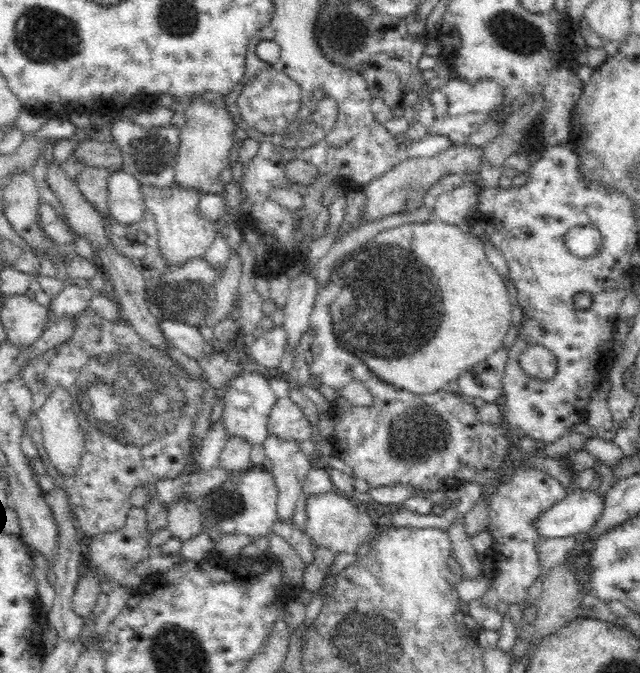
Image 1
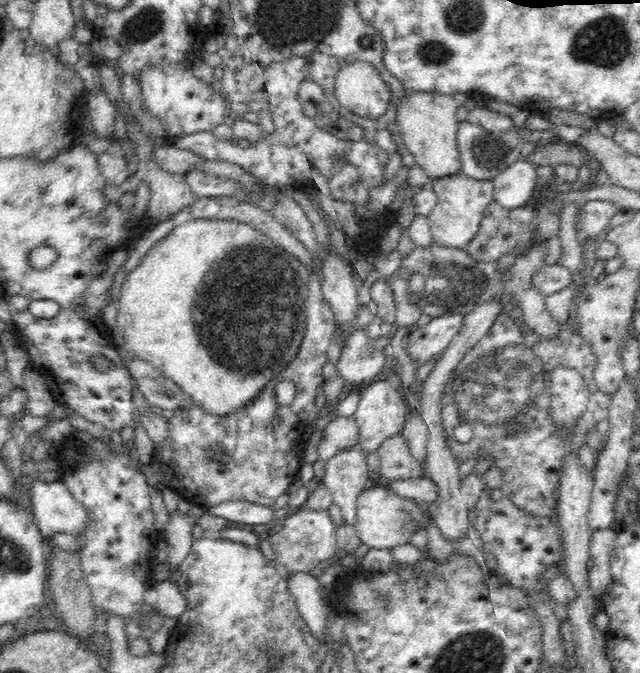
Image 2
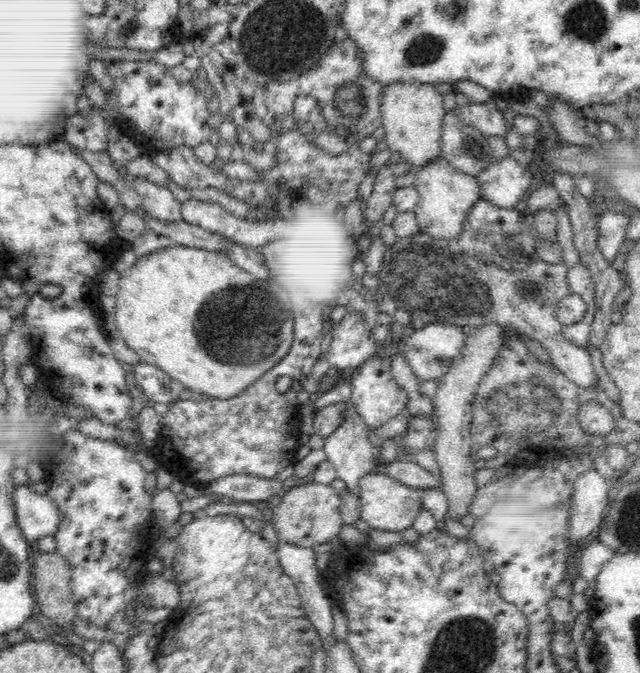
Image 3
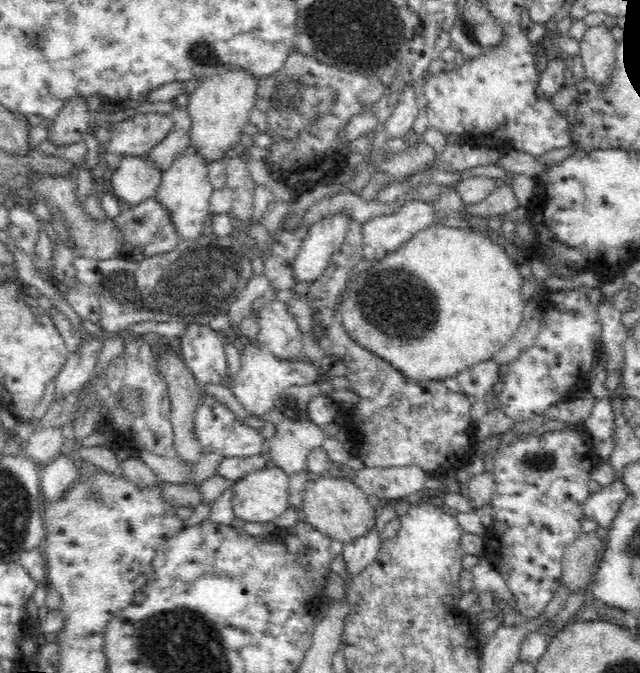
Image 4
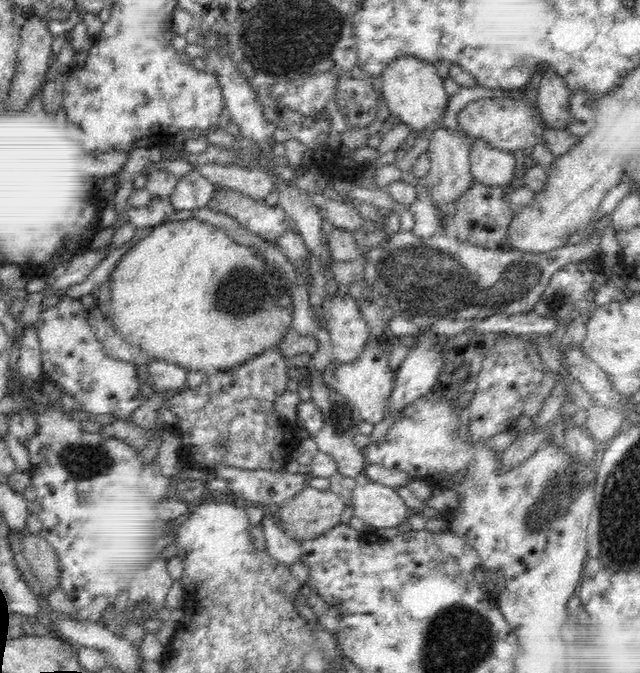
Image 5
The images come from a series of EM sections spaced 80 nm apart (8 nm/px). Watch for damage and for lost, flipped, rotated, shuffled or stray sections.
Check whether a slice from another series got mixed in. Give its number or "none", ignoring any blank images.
none

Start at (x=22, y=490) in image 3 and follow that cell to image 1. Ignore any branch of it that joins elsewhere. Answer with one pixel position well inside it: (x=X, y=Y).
(x=576, y=514)

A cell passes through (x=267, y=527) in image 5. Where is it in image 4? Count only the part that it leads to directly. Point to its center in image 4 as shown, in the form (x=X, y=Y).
(x=357, y=554)

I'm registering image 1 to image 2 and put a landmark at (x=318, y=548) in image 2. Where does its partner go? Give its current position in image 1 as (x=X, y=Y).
(x=321, y=530)

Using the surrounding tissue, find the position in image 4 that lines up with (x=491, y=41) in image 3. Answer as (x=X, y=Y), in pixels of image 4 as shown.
(x=133, y=53)

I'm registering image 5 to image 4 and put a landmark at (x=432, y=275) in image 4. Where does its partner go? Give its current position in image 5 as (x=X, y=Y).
(x=211, y=264)

